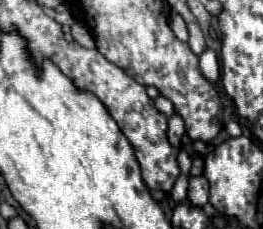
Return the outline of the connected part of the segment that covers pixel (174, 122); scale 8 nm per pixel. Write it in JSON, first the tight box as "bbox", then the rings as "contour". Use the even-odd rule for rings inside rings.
{"bbox":[169,113,185,145],"contour":[[[175,113],[175,115],[171,115],[169,117],[169,143],[171,145],[179,145],[181,143],[181,137],[183,137],[183,133],[185,133],[185,125],[183,125],[183,119]]]}

